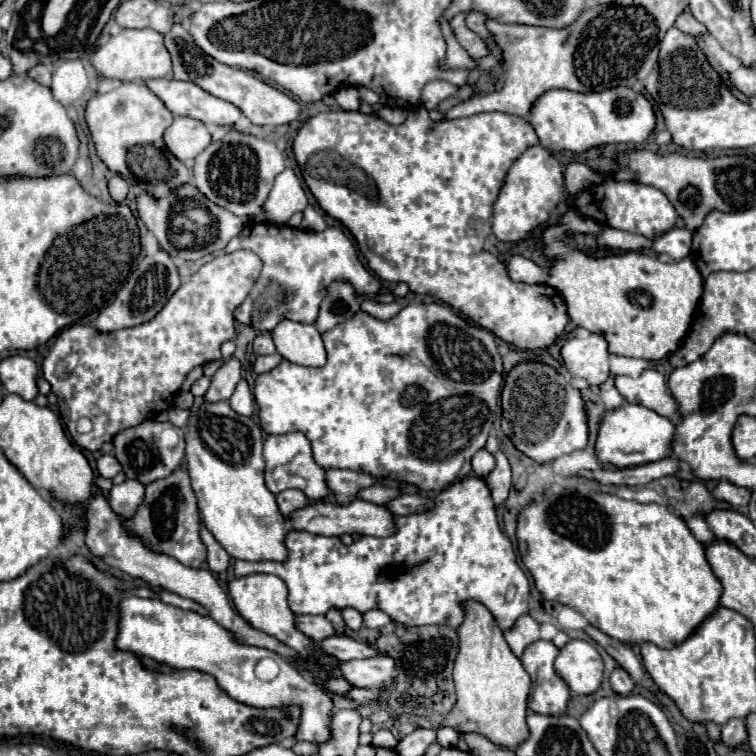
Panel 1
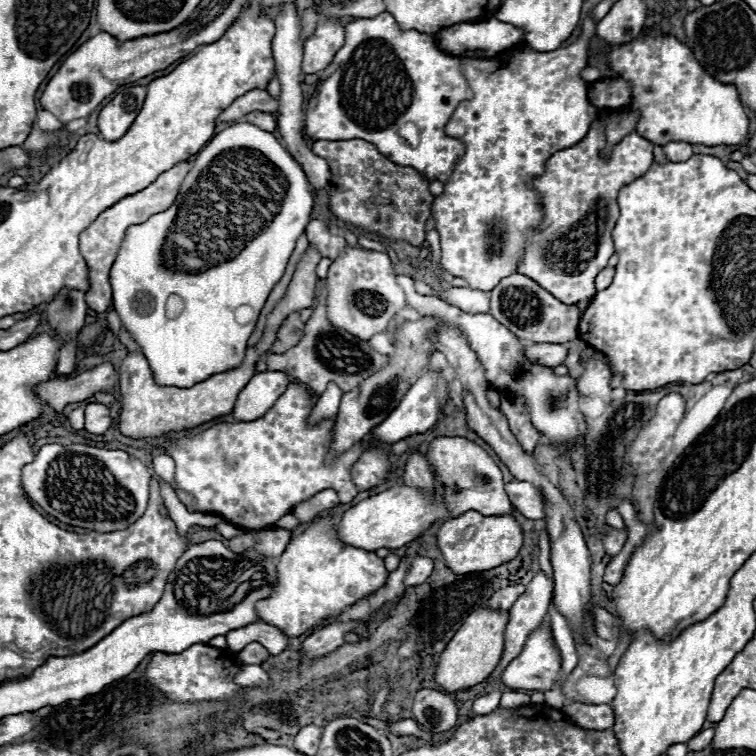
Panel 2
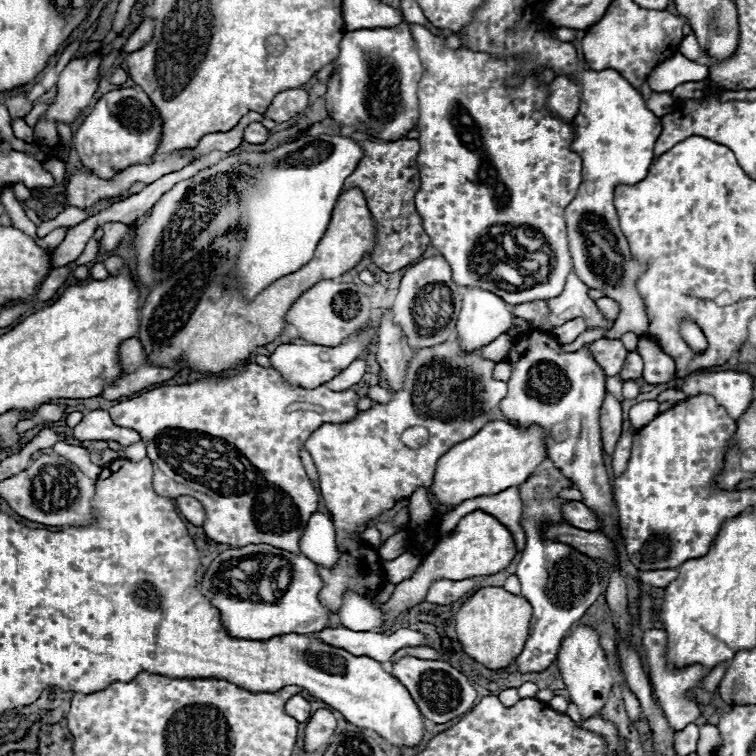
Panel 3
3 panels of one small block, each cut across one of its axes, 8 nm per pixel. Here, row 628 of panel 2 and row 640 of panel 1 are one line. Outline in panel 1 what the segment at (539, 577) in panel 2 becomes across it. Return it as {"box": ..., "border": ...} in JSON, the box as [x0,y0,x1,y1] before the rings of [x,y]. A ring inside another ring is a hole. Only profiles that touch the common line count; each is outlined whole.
{"box":[504,614,540,656],"border":[[[524,614],[516,620],[516,624],[512,628],[508,628],[504,632],[504,638],[506,638],[510,650],[516,656],[520,656],[528,644],[532,644],[540,638],[540,624],[536,620],[532,620],[528,614]]]}

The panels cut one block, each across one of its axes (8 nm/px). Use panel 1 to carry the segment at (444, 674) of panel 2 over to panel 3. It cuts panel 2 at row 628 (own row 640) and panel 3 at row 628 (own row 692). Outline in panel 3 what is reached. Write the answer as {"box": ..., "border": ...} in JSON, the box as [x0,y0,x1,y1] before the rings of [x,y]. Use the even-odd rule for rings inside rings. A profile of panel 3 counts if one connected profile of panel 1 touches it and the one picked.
{"box":[456,586,532,670],"border":[[[486,586],[474,592],[456,612],[456,632],[464,652],[490,670],[506,668],[522,652],[528,638],[532,606],[524,596],[514,596],[500,586]]]}

